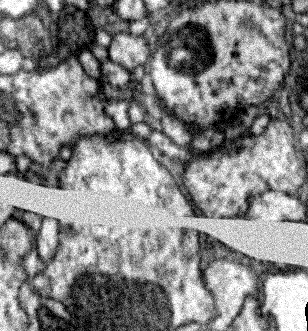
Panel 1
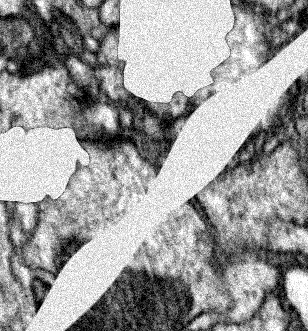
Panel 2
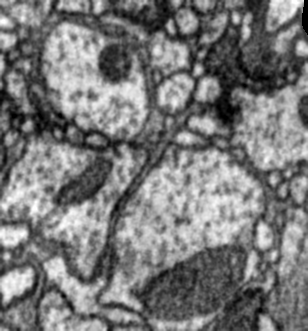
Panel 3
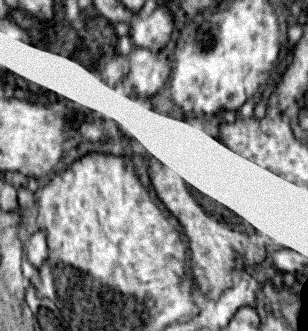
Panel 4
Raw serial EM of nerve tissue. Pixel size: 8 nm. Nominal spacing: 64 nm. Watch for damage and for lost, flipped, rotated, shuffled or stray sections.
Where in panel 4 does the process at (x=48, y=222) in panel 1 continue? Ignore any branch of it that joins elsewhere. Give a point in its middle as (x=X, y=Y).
(x=37, y=251)

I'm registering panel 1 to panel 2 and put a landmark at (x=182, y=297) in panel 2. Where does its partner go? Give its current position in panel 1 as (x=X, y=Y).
(x=162, y=309)

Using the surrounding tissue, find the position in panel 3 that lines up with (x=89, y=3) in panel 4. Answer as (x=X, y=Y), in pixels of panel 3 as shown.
(x=230, y=25)

